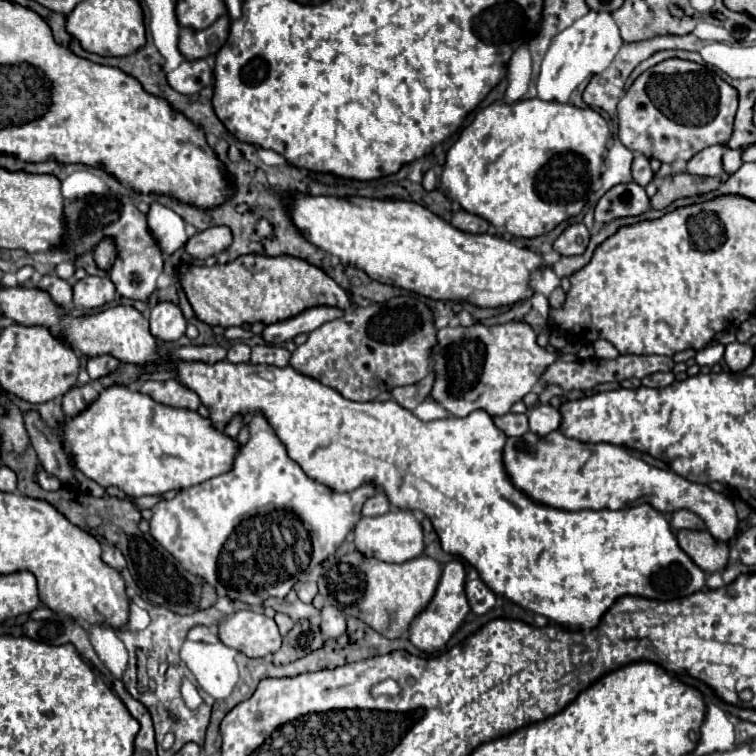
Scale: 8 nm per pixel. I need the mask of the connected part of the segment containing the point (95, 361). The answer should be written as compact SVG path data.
M108 354L88 360L88 374L90 374L90 378L94 382L100 380L100 378L104 378L104 376L114 374L118 368L120 368L120 362L114 356L108 356Z

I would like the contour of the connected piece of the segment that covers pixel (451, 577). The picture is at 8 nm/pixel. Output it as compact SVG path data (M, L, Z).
M452 560L444 566L440 584L436 588L436 594L432 598L432 602L428 604L428 608L412 622L410 626L410 642L424 654L434 654L446 648L448 640L460 630L460 626L464 624L466 616L470 614L470 606L466 600L466 592L464 592L464 582L466 582L466 572L462 562Z

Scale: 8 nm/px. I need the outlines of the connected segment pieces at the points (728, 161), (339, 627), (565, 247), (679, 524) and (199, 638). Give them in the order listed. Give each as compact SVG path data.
M726 150L726 152L724 152L722 166L724 166L724 172L726 172L726 174L734 174L734 172L742 166L740 154L742 154L742 150Z
M324 606L322 608L320 630L322 630L324 638L336 638L336 636L344 634L344 630L346 630L346 616L334 606Z
M572 224L558 236L558 240L554 242L554 250L560 256L580 256L584 254L588 240L590 240L590 232L586 230L586 226Z
M678 510L678 512L674 512L670 524L672 524L674 530L684 530L684 528L688 528L688 530L706 530L704 520L698 514L690 512L690 510Z
M206 626L192 628L190 634L188 634L188 638L194 640L194 642L216 642L218 640L218 636L210 628L206 628Z

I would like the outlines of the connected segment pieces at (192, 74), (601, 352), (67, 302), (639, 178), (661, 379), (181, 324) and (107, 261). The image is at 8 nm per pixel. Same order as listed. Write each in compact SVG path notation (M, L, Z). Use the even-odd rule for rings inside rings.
M184 60L176 70L168 72L168 82L176 92L190 96L212 84L212 68L206 60Z
M596 340L592 346L594 346L596 356L602 356L602 358L616 358L616 356L620 356L620 352L608 340Z
M48 274L48 276L42 276L38 286L46 290L58 306L72 306L72 284L70 282L58 278L56 274Z
M636 154L634 162L632 162L632 178L640 186L648 186L654 180L654 172L650 168L650 162L642 154Z
M656 372L656 374L650 374L642 380L644 386L650 386L650 388L666 388L674 382L674 374L672 372Z
M158 302L150 312L150 332L158 340L178 340L186 330L186 318L180 306L172 302Z
M100 242L98 248L94 250L94 262L96 262L96 268L100 268L100 270L108 272L114 258L116 258L116 250L114 250L112 242Z

